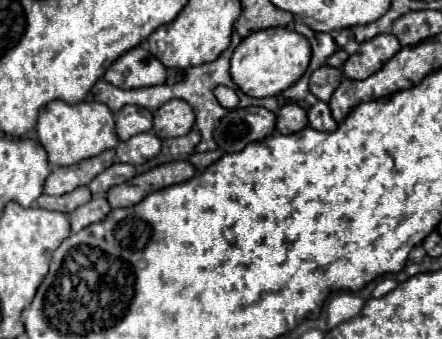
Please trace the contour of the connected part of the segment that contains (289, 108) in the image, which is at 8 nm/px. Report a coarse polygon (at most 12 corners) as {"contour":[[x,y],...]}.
{"contour":[[287,103],[277,113],[277,131],[297,133],[309,125],[307,111]]}

